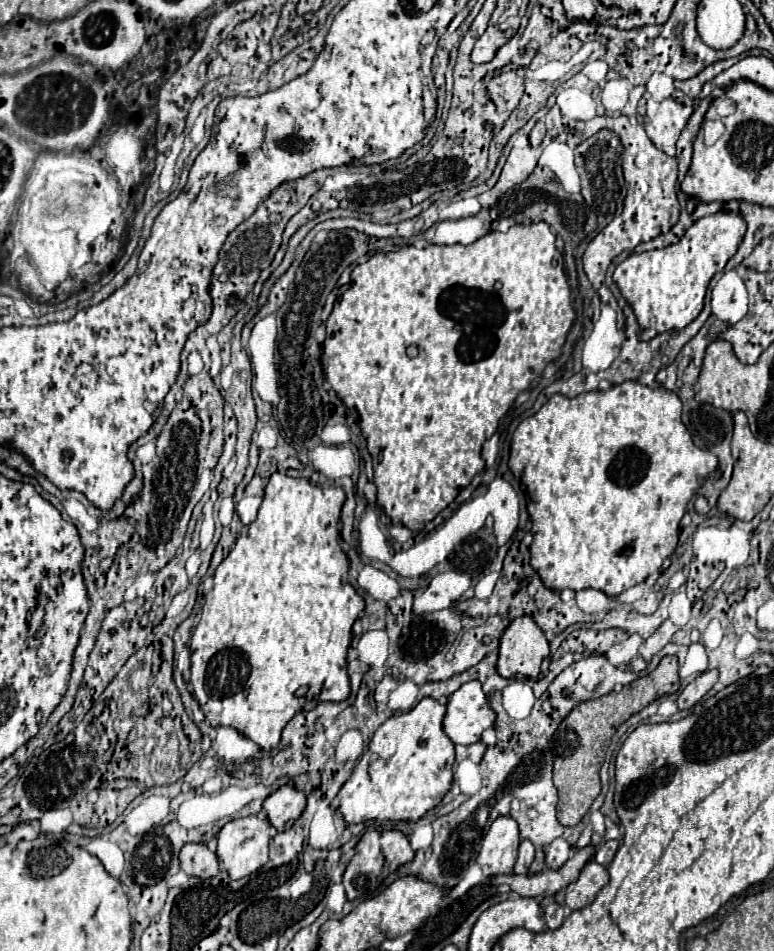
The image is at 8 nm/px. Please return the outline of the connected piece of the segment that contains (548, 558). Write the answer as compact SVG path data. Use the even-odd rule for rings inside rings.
M628 380L618 386L612 386L606 392L594 390L594 392L584 392L576 398L566 398L562 394L554 394L534 416L524 418L518 424L518 428L512 436L512 442L510 442L508 468L526 486L528 514L532 520L532 538L534 538L530 544L530 564L540 574L546 588L556 590L556 592L560 592L564 588L570 588L574 592L584 590L584 588L594 588L608 596L618 596L620 592L628 590L630 586L644 582L650 574L658 572L662 568L662 562L676 550L678 524L686 512L690 498L702 486L704 478L718 467L718 458L712 452L700 450L698 446L692 444L692 438L690 438L686 426L682 424L680 414L682 414L682 402L674 392L668 392L664 388L652 390L648 386L642 386L640 382Z

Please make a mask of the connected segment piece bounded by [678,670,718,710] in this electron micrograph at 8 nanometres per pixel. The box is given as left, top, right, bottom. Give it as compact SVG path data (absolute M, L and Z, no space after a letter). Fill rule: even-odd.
M706 670L702 672L696 680L692 680L678 696L678 706L680 710L688 710L692 708L718 680L718 670Z

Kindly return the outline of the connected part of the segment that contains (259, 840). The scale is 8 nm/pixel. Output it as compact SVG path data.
M246 816L246 818L236 818L230 820L220 832L218 832L218 848L216 848L216 856L220 860L220 864L224 866L224 870L228 872L228 876L232 880L244 878L252 872L256 872L258 868L262 868L268 862L268 842L270 842L270 822L258 816Z

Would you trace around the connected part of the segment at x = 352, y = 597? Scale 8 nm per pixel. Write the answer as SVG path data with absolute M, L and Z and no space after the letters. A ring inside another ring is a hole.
M274 472L270 476L270 482L266 486L264 502L258 510L258 518L248 526L248 534L240 538L230 554L222 560L222 564L216 568L214 574L214 586L210 592L206 592L206 604L202 606L202 618L200 624L194 628L194 634L190 638L190 662L192 662L192 676L190 676L190 690L192 696L198 700L202 712L206 714L206 720L216 726L232 726L240 734L248 736L252 742L256 742L262 750L274 750L280 742L280 734L284 726L292 720L296 712L300 712L306 704L318 704L318 702L342 702L350 696L350 680L346 672L346 652L352 640L352 624L356 622L358 614L364 610L364 598L358 596L358 592L348 582L348 558L342 552L338 544L338 520L340 510L344 504L344 490L336 486L321 488L306 478L290 478L286 474ZM306 686L308 692L298 696L298 688Z

